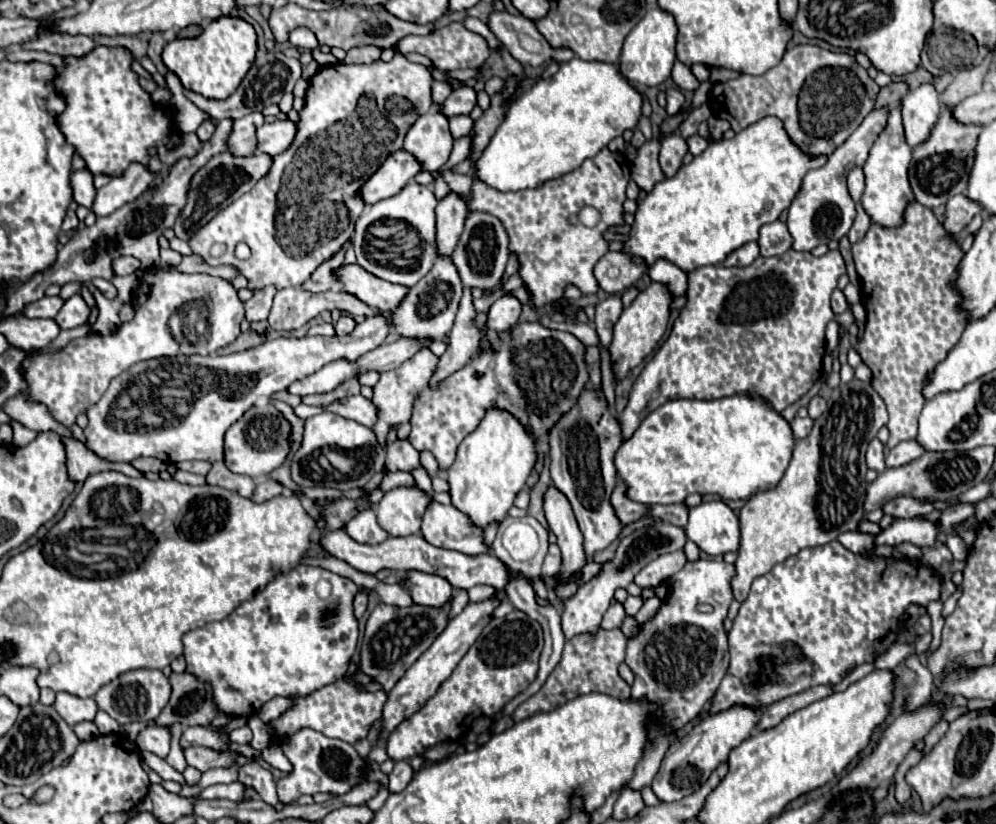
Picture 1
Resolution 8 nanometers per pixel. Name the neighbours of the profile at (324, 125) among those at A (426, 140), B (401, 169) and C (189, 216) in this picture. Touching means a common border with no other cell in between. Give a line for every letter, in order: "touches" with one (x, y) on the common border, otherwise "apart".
A: touches (411, 125)
B: touches (371, 175)
C: touches (232, 202)

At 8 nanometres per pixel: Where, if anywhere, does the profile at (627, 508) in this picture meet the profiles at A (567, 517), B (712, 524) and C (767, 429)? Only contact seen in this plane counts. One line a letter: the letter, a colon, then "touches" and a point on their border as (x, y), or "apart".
A: apart
B: apart
C: touches (628, 497)

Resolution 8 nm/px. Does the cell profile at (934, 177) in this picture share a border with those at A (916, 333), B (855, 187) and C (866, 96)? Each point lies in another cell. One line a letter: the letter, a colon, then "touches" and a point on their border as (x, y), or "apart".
A: touches (924, 205)
B: apart
C: apart

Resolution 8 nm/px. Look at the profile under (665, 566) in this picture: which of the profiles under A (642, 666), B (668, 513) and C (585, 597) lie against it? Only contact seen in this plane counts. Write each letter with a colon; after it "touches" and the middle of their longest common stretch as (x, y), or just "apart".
A: touches (677, 571)
B: apart
C: touches (655, 558)

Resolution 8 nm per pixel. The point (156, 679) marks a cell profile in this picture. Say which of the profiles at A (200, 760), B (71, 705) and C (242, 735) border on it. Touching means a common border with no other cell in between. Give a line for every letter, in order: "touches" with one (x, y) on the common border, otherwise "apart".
A: apart
B: touches (95, 702)
C: apart

